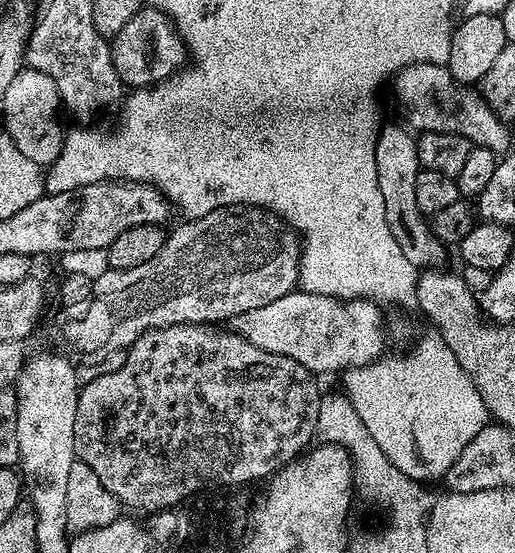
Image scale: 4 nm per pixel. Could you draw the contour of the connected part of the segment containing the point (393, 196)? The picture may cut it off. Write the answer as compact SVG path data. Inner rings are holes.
M388 125L381 128L377 136L375 153L375 171L378 172L378 187L385 207L386 225L391 236L398 242L410 263L418 269L443 266L447 246L433 234L431 224L424 214L418 212L414 188L419 173L415 136L405 127Z

